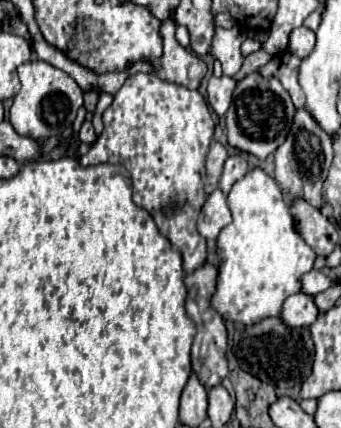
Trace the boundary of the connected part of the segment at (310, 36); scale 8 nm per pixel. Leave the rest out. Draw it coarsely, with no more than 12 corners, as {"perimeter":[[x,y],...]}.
{"perimeter":[[300,26],[290,34],[288,52],[306,58],[316,34]]}

